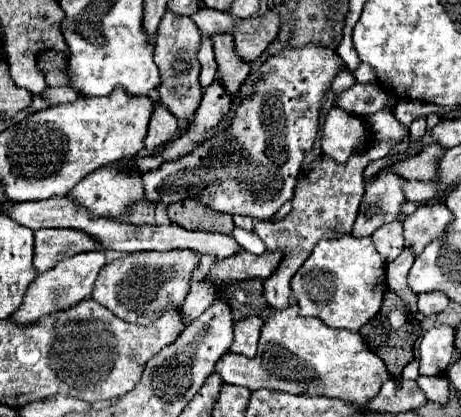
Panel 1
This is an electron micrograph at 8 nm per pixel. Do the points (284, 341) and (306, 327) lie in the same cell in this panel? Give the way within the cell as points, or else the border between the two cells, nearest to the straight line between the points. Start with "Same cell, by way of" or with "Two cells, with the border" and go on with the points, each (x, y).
Same cell, by way of (298, 341)

